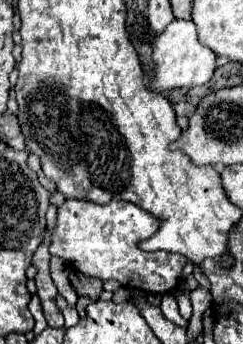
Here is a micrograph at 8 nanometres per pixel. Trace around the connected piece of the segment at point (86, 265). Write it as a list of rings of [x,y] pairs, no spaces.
[[[66,199],[58,205],[58,219],[52,233],[50,255],[56,255],[68,265],[100,281],[116,279],[128,289],[140,289],[148,293],[168,293],[180,281],[180,271],[188,263],[178,253],[146,253],[138,249],[138,241],[148,239],[158,231],[158,219],[138,205],[128,201],[110,201],[106,205],[92,203],[88,199]]]

